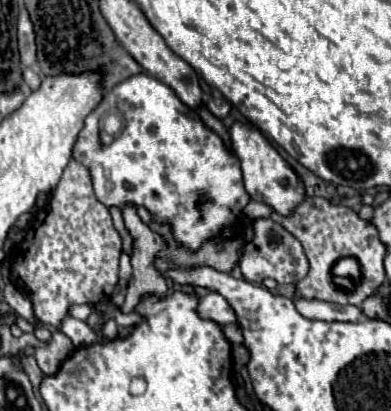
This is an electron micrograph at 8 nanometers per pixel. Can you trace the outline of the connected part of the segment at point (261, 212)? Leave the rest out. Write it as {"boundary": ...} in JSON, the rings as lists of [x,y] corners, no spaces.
{"boundary":[[[248,201],[246,209],[242,209],[242,213],[248,219],[258,219],[258,217],[268,217],[272,213],[272,209],[266,203],[260,203],[260,201]]]}

